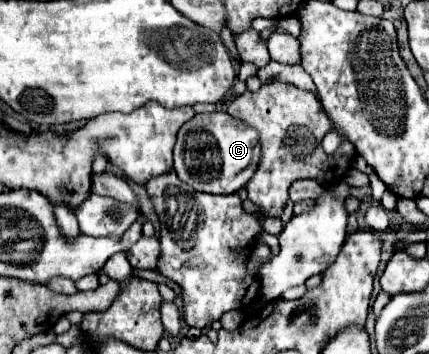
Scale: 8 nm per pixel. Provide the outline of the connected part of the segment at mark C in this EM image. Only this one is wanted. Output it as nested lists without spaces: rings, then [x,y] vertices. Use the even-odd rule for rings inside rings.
[[[204,112],[188,120],[174,146],[174,170],[182,182],[198,192],[234,194],[256,172],[260,162],[260,134],[226,112]]]

